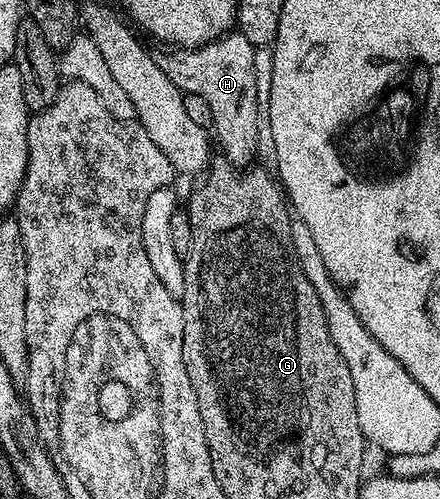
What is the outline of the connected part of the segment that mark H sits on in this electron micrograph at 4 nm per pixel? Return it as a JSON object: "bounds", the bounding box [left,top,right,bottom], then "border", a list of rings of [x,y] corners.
{"bounds":[158,31,262,171],"border":[[[229,31],[216,41],[211,41],[205,45],[200,45],[197,49],[181,49],[179,47],[169,48],[168,53],[159,54],[158,60],[166,79],[174,83],[180,92],[202,95],[206,99],[206,104],[210,106],[212,112],[212,129],[218,147],[224,151],[223,158],[231,163],[235,169],[241,171],[249,168],[253,164],[252,160],[257,160],[260,148],[260,127],[262,124],[262,94],[258,91],[258,83],[254,79],[254,55],[257,46],[246,39],[239,31]]]}

